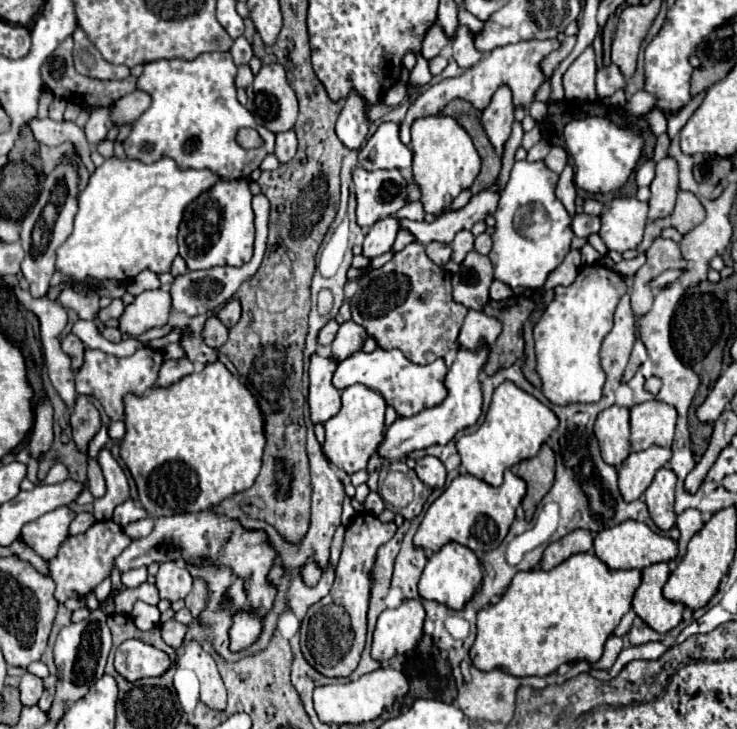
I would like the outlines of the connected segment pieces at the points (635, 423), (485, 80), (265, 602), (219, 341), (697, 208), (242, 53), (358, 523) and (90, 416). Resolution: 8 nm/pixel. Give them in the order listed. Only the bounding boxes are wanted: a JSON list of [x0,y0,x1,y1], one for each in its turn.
[[630,401,676,451],[400,39,560,143],[114,513,276,651],[202,315,228,349],[658,191,704,231],[230,36,254,65],[300,511,396,677],[72,395,102,453]]

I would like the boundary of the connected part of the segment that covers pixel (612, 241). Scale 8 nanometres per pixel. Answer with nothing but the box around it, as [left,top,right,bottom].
[598,197,648,253]

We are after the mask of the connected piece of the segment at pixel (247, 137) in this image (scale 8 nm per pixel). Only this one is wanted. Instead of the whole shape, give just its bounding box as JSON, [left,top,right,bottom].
[238,129,264,147]

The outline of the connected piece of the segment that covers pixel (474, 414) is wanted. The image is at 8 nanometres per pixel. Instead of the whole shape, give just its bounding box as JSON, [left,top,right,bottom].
[378,347,488,463]

